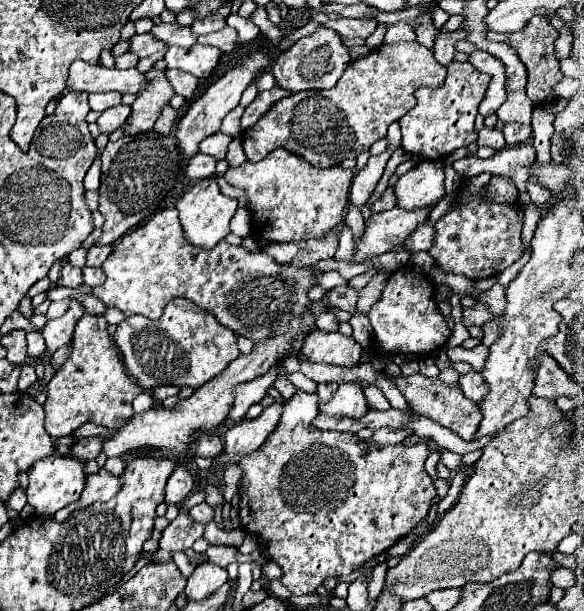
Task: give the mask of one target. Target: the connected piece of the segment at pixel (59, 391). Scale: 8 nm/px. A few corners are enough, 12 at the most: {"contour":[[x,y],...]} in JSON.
{"contour":[[84,313],[46,387],[46,431],[118,429],[142,387]]}

